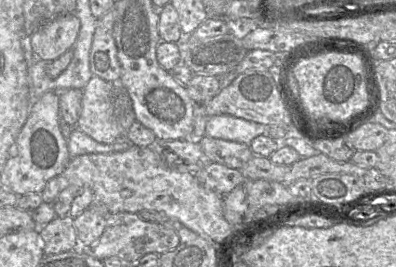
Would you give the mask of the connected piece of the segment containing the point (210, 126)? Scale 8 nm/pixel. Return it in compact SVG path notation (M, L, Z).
M229 114L209 116L205 125L205 135L250 145L251 141L267 134L267 126L238 118Z

